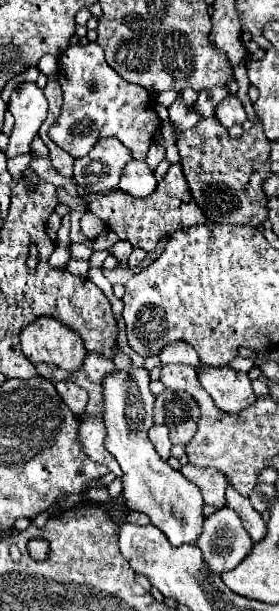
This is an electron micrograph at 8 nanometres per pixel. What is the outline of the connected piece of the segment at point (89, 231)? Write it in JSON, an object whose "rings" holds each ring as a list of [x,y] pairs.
{"rings":[[[89,212],[83,214],[83,218],[81,218],[81,230],[83,230],[83,234],[85,234],[89,240],[97,238],[105,228],[107,228],[105,222],[101,222],[99,218],[95,218],[93,214],[89,214]]]}

